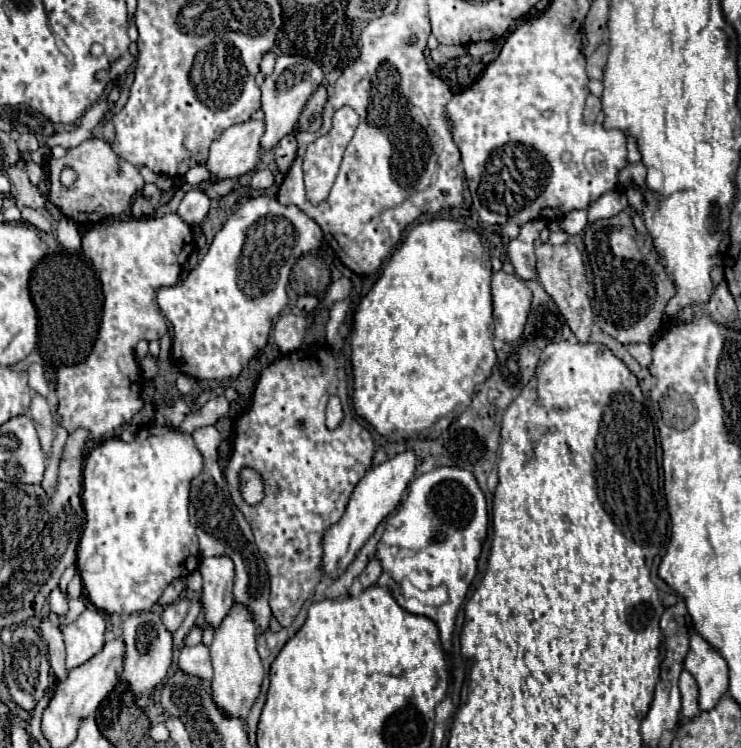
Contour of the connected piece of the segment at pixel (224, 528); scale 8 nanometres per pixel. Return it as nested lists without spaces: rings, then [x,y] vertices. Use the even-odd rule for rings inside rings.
[[[205,426],[195,430],[195,442],[205,458],[203,474],[191,482],[191,504],[189,514],[191,522],[199,536],[199,550],[203,556],[227,556],[235,564],[235,584],[233,584],[233,602],[245,606],[253,622],[257,626],[257,634],[269,628],[271,608],[269,608],[269,570],[255,546],[255,538],[251,534],[251,526],[245,516],[235,508],[229,490],[223,480],[223,472],[219,468],[217,448],[221,444],[221,436],[215,426]]]

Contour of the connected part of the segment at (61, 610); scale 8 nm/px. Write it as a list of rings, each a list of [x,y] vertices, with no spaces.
[[[53,590],[53,594],[49,596],[49,602],[51,602],[51,610],[57,614],[57,616],[65,616],[69,606],[67,606],[67,598],[61,594],[61,590]]]

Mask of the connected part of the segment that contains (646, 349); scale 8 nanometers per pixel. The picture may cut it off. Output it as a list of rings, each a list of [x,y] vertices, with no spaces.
[[[627,344],[625,348],[641,366],[649,366],[649,362],[651,362],[651,346],[649,344]]]

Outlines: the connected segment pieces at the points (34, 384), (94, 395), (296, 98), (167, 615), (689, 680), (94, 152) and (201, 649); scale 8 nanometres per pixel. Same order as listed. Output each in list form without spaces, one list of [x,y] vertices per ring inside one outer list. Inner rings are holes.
[[[31,364],[29,370],[27,370],[27,374],[29,374],[29,386],[31,386],[37,394],[41,394],[43,398],[47,398],[49,386],[47,386],[47,380],[45,380],[43,366],[41,366],[41,364]]]
[[[167,214],[163,217],[129,218],[127,220],[111,219],[103,226],[97,225],[83,236],[83,254],[95,268],[101,290],[103,290],[103,308],[105,308],[105,324],[99,326],[99,338],[95,342],[89,358],[75,366],[61,366],[57,370],[57,396],[59,396],[59,416],[61,424],[73,432],[83,426],[91,432],[93,440],[101,440],[113,428],[131,422],[133,414],[141,408],[141,386],[143,378],[139,374],[139,366],[133,358],[135,344],[141,338],[161,338],[167,334],[167,320],[161,316],[161,310],[155,308],[155,290],[165,286],[175,286],[183,264],[187,262],[193,246],[191,228],[177,216]]]
[[[279,56],[273,74],[261,84],[261,106],[265,112],[265,134],[261,138],[263,150],[271,150],[277,146],[277,142],[291,134],[297,126],[299,114],[303,106],[307,104],[309,96],[315,92],[315,88],[323,82],[323,72],[321,68],[301,56]]]
[[[181,598],[181,600],[169,604],[169,606],[163,610],[161,620],[163,620],[165,628],[167,628],[171,634],[181,626],[181,622],[183,622],[185,616],[187,616],[187,610],[189,610],[189,600],[187,600],[187,598]]]
[[[687,670],[681,672],[679,690],[681,690],[681,702],[683,702],[681,714],[685,718],[695,718],[701,712],[701,708],[699,708],[699,688],[697,688],[695,678]]]
[[[91,138],[79,144],[77,148],[67,150],[67,154],[61,160],[49,158],[47,160],[47,174],[51,180],[51,190],[49,190],[49,200],[71,220],[75,222],[99,222],[107,216],[119,216],[131,206],[133,196],[143,188],[145,180],[139,174],[139,170],[129,164],[127,160],[119,158],[107,142],[101,138]],[[63,166],[71,166],[77,170],[79,178],[71,190],[65,190],[59,184],[59,172]]]
[[[199,644],[195,648],[183,648],[179,654],[179,670],[189,676],[197,676],[201,680],[211,680],[213,678],[213,668],[211,668],[211,658],[209,658],[209,648]]]

